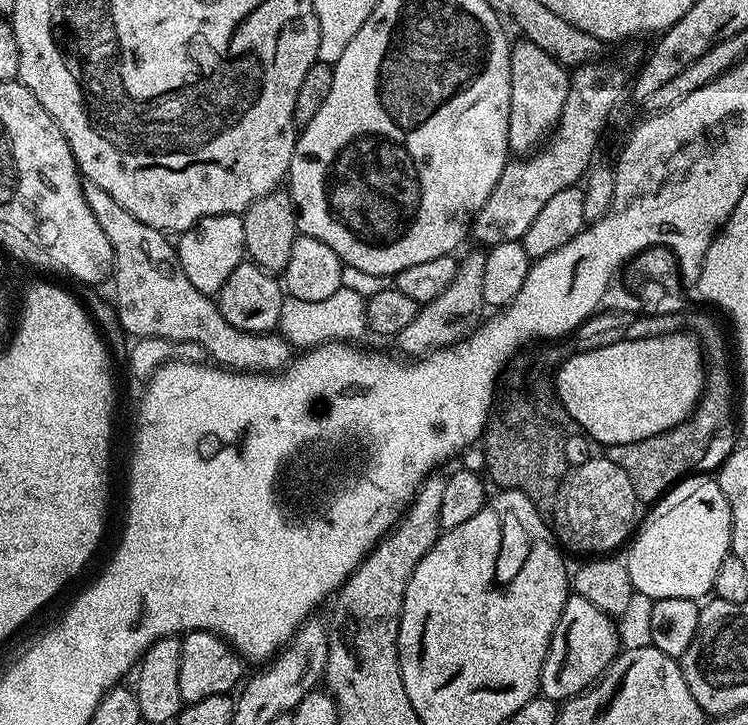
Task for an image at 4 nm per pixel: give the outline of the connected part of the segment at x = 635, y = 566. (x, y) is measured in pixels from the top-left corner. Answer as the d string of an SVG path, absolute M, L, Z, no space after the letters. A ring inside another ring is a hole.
M715 479L696 484L681 500L641 527L631 541L626 563L633 589L652 600L690 598L699 601L712 592L722 558L732 551L730 502Z

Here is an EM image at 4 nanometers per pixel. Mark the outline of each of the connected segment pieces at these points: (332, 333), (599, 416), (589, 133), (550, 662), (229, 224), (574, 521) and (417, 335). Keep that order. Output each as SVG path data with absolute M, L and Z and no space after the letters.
M342 286L330 298L322 298L322 302L306 302L305 300L285 299L278 325L279 335L283 336L293 349L311 350L317 344L327 342L356 342L363 332L369 331L366 318L365 293L355 292L349 286Z
M677 330L658 338L623 339L601 348L573 351L555 371L554 396L560 399L569 418L603 446L629 444L662 434L687 420L704 394L706 361L702 345L695 335L686 333Z
M604 63L581 64L571 73L566 106L562 106L562 114L550 139L535 154L509 159L502 174L498 174L498 182L494 182L494 190L490 190L490 198L486 198L472 218L470 236L480 243L477 245L493 248L502 242L523 241L526 230L530 230L534 218L538 218L542 206L546 206L554 194L575 188L583 181L594 163L592 155L600 144L600 135L620 95L626 92L623 70Z
M569 595L552 635L546 662L542 666L540 692L557 702L571 700L580 692L591 688L603 676L621 648L613 617L598 610L598 606L586 602L586 598Z
M214 214L210 218L202 218L192 228L179 233L175 246L182 270L186 270L186 278L190 278L190 283L197 290L216 294L226 282L226 278L234 274L234 266L246 259L245 242L243 215Z
M606 456L590 458L574 470L569 469L560 481L555 508L550 513L555 539L563 549L580 552L582 556L611 553L635 533L639 507L630 478L618 464Z
M484 250L476 251L480 252L468 252L464 257L462 255L459 257L454 282L450 282L450 286L446 286L446 290L442 290L442 294L438 294L438 298L423 305L417 311L414 322L410 322L410 326L406 326L406 330L402 330L396 335L394 344L405 352L405 354L403 353L405 357L419 358L427 356L437 348L449 348L450 345L457 344L477 327L476 315L479 314L480 308L485 307L482 298L482 281L488 254Z

